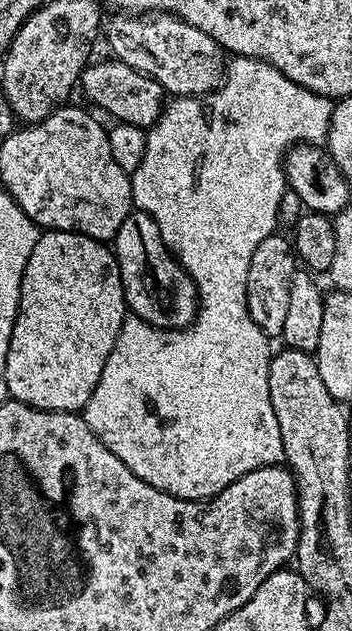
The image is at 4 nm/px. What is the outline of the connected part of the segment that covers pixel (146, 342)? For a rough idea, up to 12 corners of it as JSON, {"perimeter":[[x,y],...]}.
{"perimeter":[[235,56],[174,97],[130,178],[198,288],[128,315],[88,427],[208,501],[282,465],[248,315],[288,147],[335,102]]}

